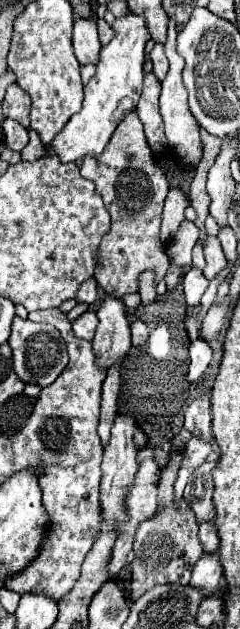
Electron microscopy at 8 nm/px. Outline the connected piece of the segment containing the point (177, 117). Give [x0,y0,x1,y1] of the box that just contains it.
[160,19,202,169]

